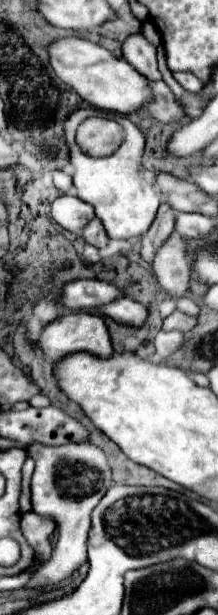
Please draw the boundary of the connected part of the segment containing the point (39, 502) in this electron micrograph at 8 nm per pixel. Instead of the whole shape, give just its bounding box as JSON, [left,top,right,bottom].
[28,442,112,588]

